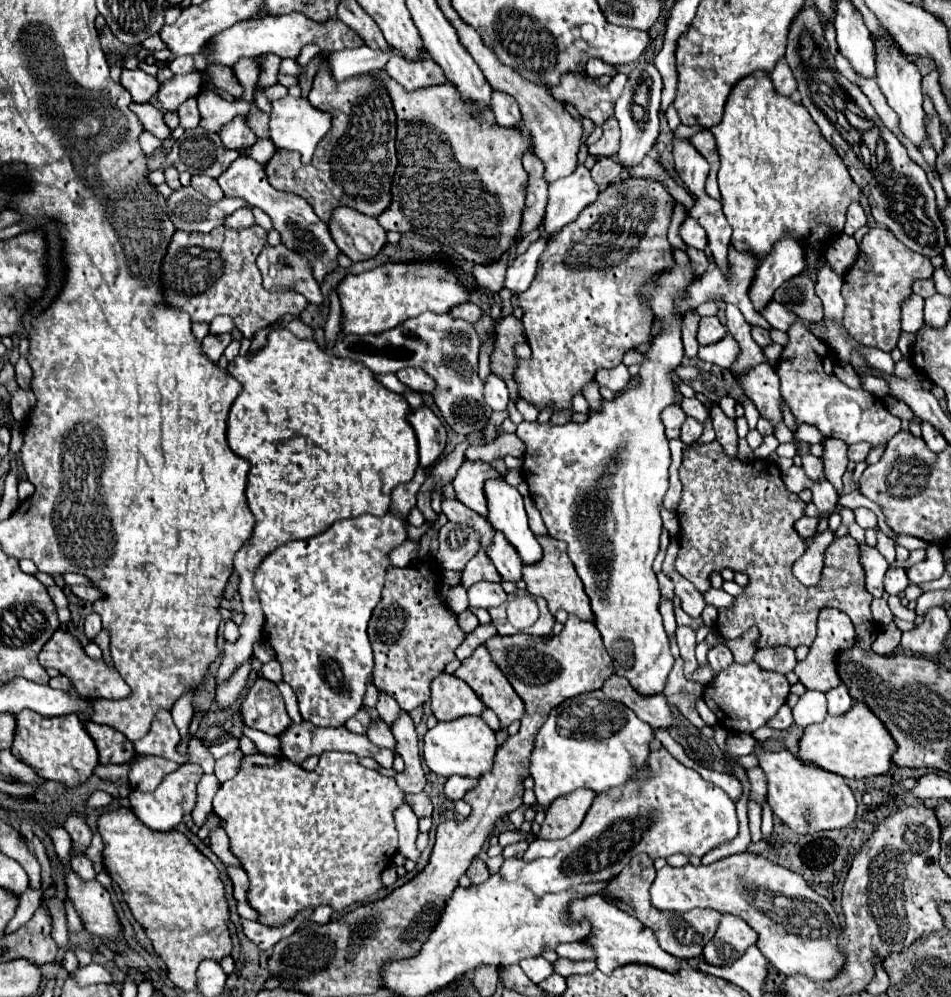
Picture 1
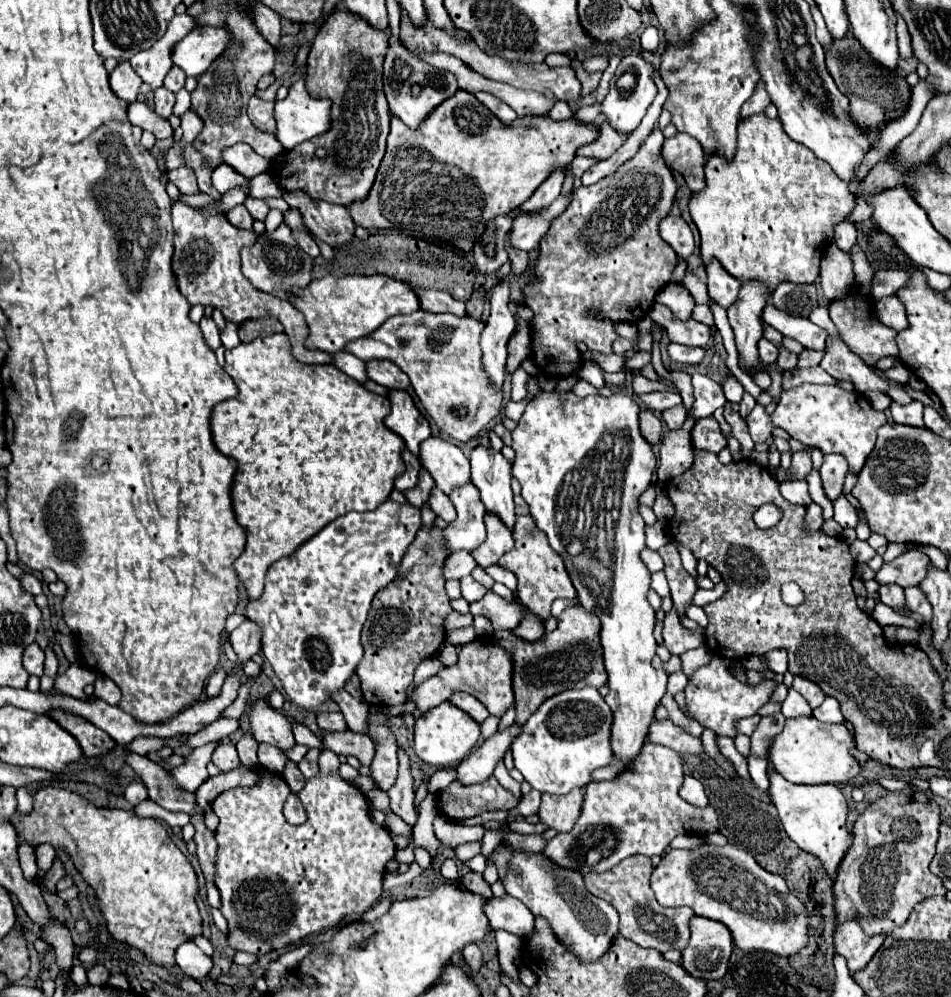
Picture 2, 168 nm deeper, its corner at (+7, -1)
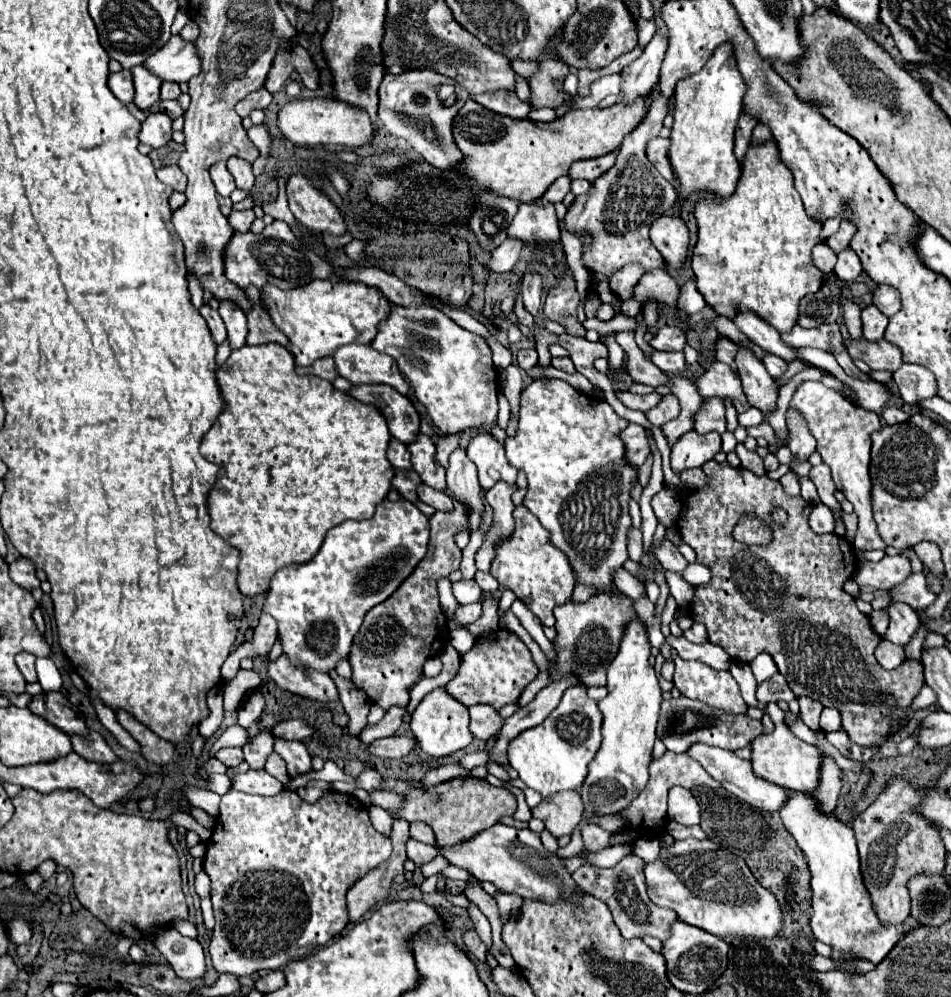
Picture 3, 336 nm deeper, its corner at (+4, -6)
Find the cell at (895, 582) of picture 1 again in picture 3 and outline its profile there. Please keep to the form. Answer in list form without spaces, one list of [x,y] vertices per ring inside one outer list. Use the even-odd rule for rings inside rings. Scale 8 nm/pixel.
[[[891,602],[885,608],[885,612],[889,614],[889,630],[887,630],[885,638],[895,644],[905,646],[921,624],[915,608],[911,608],[909,604],[903,604],[903,602]]]

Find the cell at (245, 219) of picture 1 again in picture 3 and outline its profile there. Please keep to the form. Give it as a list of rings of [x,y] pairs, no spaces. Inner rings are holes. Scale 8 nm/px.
[[[243,210],[243,212],[231,212],[229,214],[229,224],[237,230],[237,232],[249,232],[253,220],[255,220],[255,214],[253,210]]]

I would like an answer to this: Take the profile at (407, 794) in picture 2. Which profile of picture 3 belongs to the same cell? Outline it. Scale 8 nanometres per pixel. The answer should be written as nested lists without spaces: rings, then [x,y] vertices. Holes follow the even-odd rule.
[[[393,820],[393,854],[389,860],[381,866],[377,866],[373,872],[363,876],[349,892],[347,892],[347,904],[351,918],[349,922],[357,922],[363,918],[367,910],[373,910],[379,902],[387,900],[391,894],[393,878],[397,874],[403,874],[403,862],[407,858],[405,854],[405,842],[409,840],[409,822],[407,820]]]

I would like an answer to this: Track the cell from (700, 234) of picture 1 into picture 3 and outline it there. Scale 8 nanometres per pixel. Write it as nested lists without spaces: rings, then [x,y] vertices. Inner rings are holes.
[[[661,216],[651,226],[651,242],[671,270],[681,270],[689,252],[689,228],[679,216]]]

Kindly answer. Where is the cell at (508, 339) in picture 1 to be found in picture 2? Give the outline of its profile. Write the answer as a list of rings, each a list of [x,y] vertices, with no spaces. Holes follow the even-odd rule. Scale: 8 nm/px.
[[[520,319],[516,333],[508,341],[508,365],[506,367],[510,373],[514,373],[516,367],[526,359],[526,355],[530,353],[530,345],[532,345],[532,341],[530,341],[528,323]]]

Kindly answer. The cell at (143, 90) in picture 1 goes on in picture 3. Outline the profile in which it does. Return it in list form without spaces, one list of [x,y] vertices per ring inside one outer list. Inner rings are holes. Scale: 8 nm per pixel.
[[[121,70],[117,74],[109,74],[109,88],[111,92],[123,102],[131,104],[135,98],[135,86],[133,86],[133,76],[129,70]]]

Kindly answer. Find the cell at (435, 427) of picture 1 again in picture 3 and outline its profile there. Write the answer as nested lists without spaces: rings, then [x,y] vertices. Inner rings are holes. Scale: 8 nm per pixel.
[[[371,384],[371,386],[355,386],[349,392],[353,398],[365,402],[365,404],[375,404],[381,408],[389,432],[393,438],[397,438],[403,444],[411,444],[411,440],[421,432],[421,418],[413,406],[413,402],[399,394],[395,388],[385,386],[385,384]]]

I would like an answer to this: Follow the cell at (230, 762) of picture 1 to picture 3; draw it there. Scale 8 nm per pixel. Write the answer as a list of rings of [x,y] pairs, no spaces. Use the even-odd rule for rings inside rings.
[[[223,748],[215,756],[225,766],[239,766],[243,762],[243,750],[241,748]]]

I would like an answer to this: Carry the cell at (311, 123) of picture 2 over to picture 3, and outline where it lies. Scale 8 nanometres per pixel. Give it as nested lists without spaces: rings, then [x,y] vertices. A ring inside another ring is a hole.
[[[303,98],[287,102],[277,116],[279,132],[295,146],[347,146],[357,148],[373,140],[373,126],[363,110],[333,98]]]

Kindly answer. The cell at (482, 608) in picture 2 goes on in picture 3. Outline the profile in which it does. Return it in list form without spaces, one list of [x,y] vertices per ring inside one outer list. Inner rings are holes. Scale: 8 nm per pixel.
[[[475,602],[475,604],[469,604],[469,606],[459,606],[453,620],[459,620],[463,624],[471,624],[479,616],[481,616],[481,602]]]

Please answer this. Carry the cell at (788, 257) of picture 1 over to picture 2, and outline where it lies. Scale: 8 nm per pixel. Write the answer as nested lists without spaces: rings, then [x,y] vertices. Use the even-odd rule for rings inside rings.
[[[748,281],[742,283],[738,301],[728,309],[728,323],[734,331],[734,341],[738,347],[738,365],[750,375],[760,371],[758,341],[762,339],[762,309],[768,299],[768,291],[762,283]]]

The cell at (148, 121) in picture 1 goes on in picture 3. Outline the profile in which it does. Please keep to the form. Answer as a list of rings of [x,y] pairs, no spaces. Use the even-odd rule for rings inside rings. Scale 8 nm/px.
[[[149,114],[139,130],[139,140],[153,148],[161,148],[171,140],[171,118],[167,114]]]

